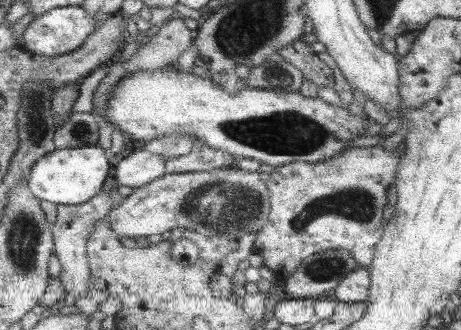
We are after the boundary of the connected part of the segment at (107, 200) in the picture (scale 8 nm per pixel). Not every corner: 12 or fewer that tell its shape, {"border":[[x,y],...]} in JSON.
{"border":[[109,192],[57,205],[52,227],[66,303],[88,290],[87,242],[113,209]]}

